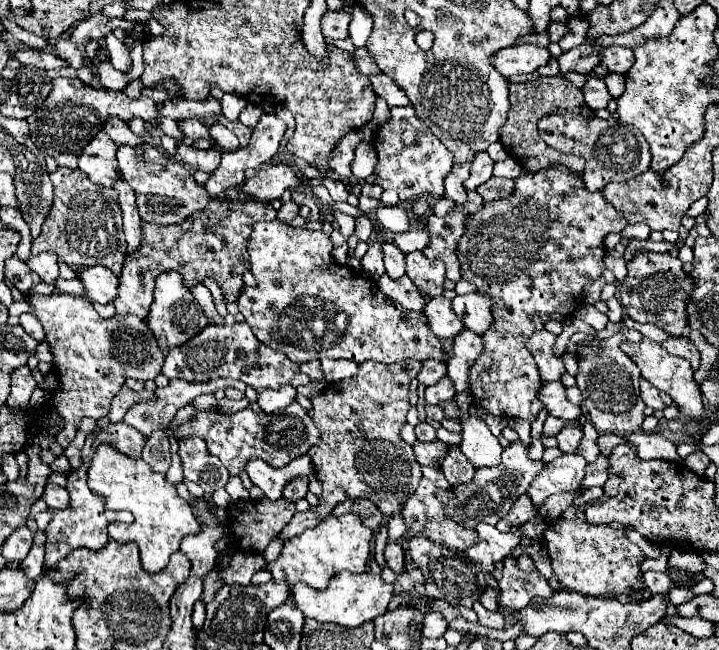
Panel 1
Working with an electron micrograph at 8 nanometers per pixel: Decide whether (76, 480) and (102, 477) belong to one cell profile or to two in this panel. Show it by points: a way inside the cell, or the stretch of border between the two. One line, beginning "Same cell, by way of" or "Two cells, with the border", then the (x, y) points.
Two cells, with the border (88, 468), (88, 486), (94, 492), (97, 492), (97, 495), (102, 495), (105, 498), (105, 507), (108, 508), (108, 510), (122, 512)

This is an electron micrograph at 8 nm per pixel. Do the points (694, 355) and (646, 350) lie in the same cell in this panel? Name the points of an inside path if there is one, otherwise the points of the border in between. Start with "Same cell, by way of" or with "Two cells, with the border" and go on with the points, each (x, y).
Two cells, with the border (660, 343), (661, 347), (666, 352), (668, 352), (668, 354), (673, 354), (674, 356), (685, 358), (695, 371)

